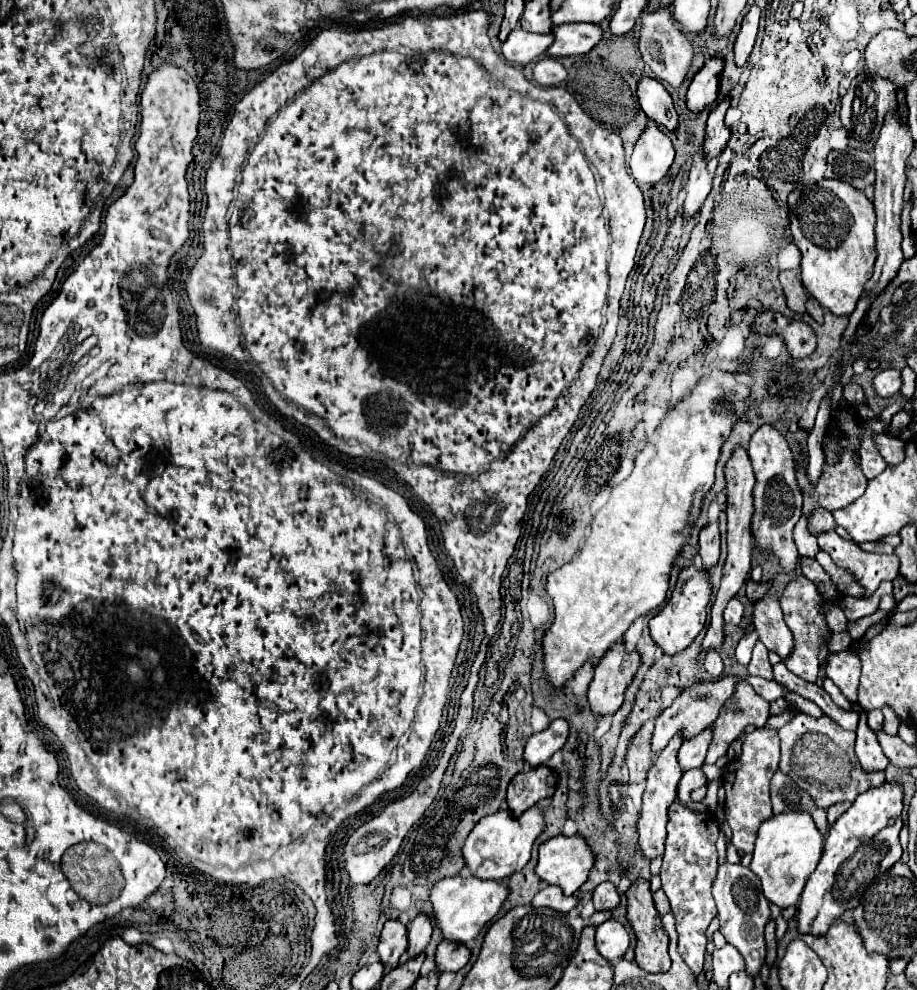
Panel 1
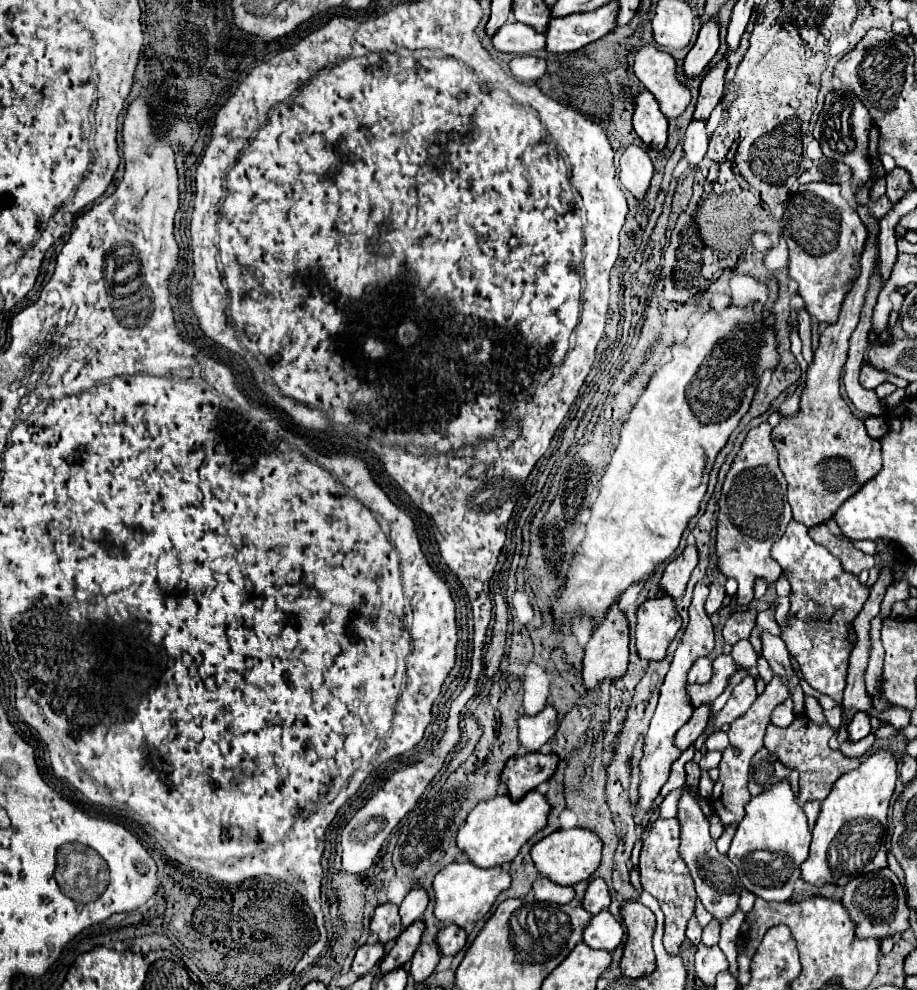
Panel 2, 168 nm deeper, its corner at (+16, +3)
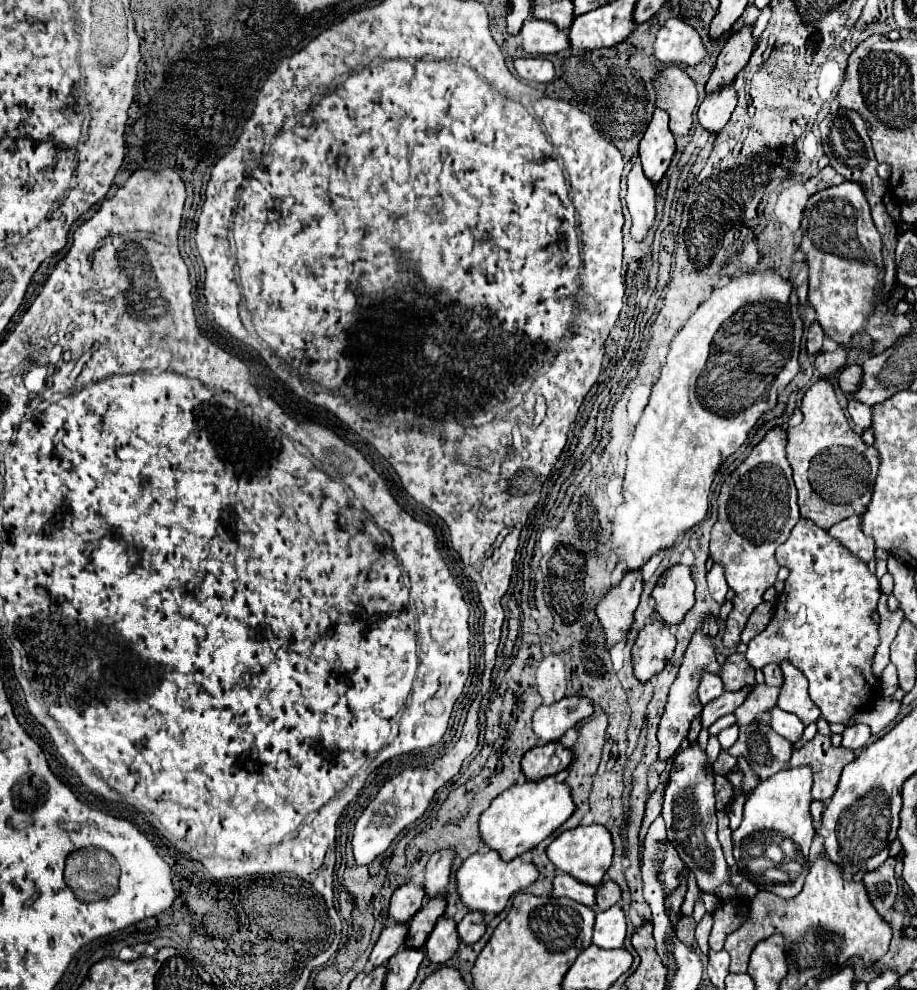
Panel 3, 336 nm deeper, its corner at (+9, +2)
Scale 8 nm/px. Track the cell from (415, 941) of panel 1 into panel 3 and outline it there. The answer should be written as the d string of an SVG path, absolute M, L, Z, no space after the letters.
M437 851L431 855L431 859L425 867L425 879L423 879L425 901L437 897L447 887L453 857L455 857L453 851Z

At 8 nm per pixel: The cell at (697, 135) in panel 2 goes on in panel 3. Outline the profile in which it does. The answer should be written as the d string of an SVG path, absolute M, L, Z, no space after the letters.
M733 85L723 87L719 93L705 95L705 99L697 111L699 125L703 129L707 129L709 133L723 131L723 127L727 125L735 105L737 105L737 93L735 93Z

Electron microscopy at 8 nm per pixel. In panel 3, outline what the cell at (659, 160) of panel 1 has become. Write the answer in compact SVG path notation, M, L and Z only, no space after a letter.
M639 163L633 165L633 169L627 175L627 207L633 217L631 235L641 241L647 233L647 229L655 221L655 185L647 181L643 167Z

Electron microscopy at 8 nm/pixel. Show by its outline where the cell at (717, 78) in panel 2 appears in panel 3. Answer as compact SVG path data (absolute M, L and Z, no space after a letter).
M751 27L733 33L717 57L717 65L711 71L705 91L711 93L711 89L719 89L723 81L735 81L735 75L747 65L753 49L755 41L751 37Z

